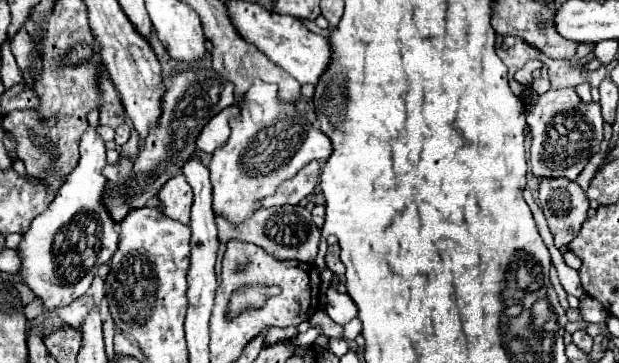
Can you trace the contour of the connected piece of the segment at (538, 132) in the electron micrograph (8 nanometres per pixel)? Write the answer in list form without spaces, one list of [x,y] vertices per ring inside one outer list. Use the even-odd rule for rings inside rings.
[[[556,89],[544,93],[536,103],[526,109],[528,125],[532,129],[530,165],[532,173],[542,177],[576,179],[592,155],[600,151],[602,143],[602,115],[600,105],[584,103],[574,89]]]

